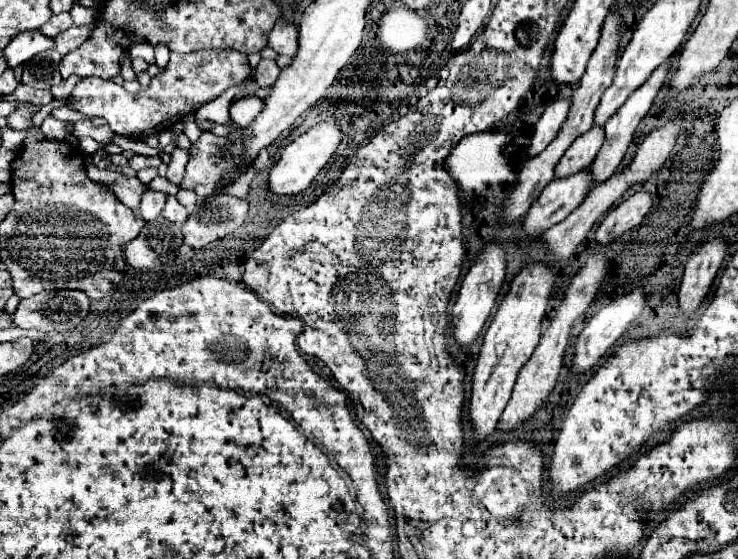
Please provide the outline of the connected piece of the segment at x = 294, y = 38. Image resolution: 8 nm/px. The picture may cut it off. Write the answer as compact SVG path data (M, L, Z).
M277 19L275 27L269 33L269 47L277 51L279 55L295 57L295 51L299 47L299 29L293 23L287 23L285 19Z

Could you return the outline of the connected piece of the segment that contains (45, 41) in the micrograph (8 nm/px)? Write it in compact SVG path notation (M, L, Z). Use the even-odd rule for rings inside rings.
M23 31L21 35L15 35L15 39L3 49L3 57L7 61L9 69L15 69L17 65L29 61L33 55L43 53L53 47L53 39L45 37L43 33L35 31Z

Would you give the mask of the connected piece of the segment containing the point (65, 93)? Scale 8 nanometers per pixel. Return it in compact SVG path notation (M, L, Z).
M71 75L69 79L63 79L59 85L55 85L55 87L51 89L53 97L55 97L55 99L59 99L59 101L67 99L67 97L69 97L69 93L73 91L73 87L75 87L80 80L81 79L76 75Z

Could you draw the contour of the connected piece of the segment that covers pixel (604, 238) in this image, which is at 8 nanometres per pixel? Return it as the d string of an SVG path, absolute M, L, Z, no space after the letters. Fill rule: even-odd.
M635 193L629 199L621 201L615 209L611 209L601 225L595 231L595 243L611 245L617 241L625 231L635 229L641 225L649 209L653 207L649 193Z

